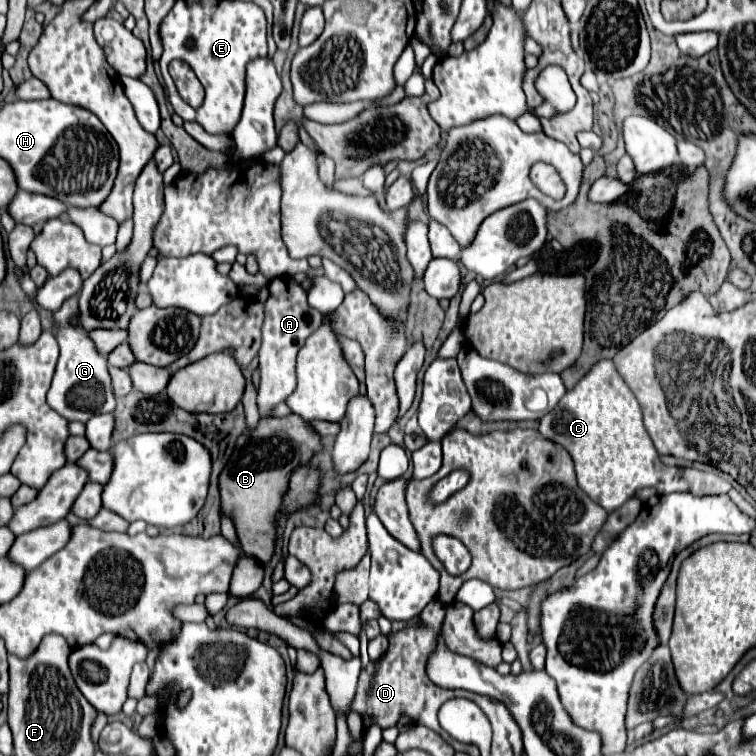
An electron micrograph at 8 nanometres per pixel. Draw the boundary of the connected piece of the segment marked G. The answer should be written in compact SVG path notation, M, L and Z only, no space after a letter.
M78 296L68 298L62 308L54 312L54 338L60 346L60 358L52 380L52 388L48 392L48 404L70 422L88 422L94 414L112 412L116 408L116 396L108 372L108 356L94 346L90 334L80 324L72 324L78 314Z

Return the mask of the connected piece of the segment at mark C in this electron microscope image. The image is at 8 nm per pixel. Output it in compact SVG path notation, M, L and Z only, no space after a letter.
M602 360L578 386L566 392L554 410L544 414L538 430L572 454L580 488L606 512L612 512L592 546L596 554L602 554L640 514L644 502L632 498L634 492L648 486L658 488L658 482L662 482L662 462L644 428L636 396L618 374L614 362Z

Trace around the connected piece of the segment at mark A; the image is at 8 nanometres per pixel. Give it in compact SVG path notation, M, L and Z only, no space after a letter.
M274 278L270 284L270 296L266 300L266 322L262 326L262 348L260 348L260 388L258 388L258 410L264 418L272 416L276 404L286 402L286 398L296 388L296 354L304 340L320 326L322 312L314 310L306 302L306 292L300 284L290 278Z

